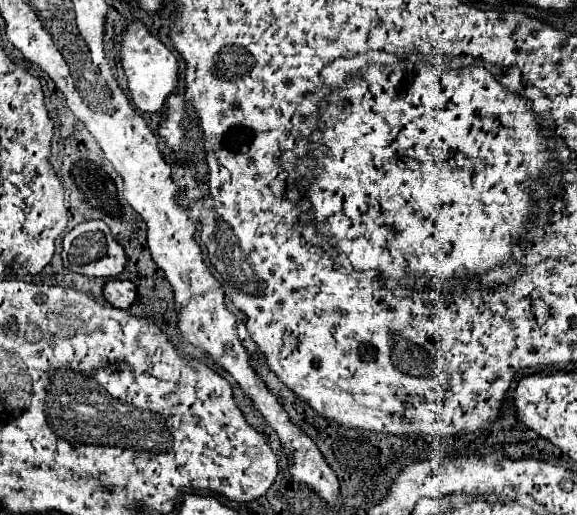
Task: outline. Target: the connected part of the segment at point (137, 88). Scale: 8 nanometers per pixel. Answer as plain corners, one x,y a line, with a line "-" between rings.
132,19
126,25
126,31
120,41
120,63
128,79
128,89
132,95
132,101
142,111
162,111
166,97
176,89
178,85
178,59
176,55
150,33
150,29
138,21

